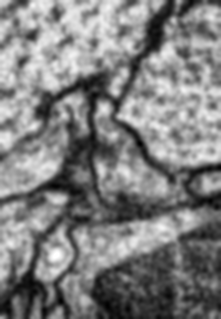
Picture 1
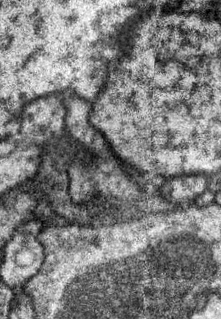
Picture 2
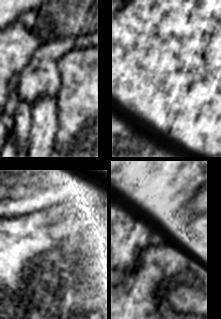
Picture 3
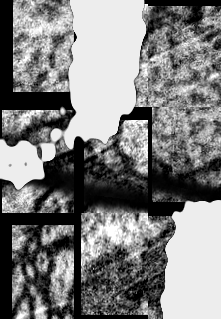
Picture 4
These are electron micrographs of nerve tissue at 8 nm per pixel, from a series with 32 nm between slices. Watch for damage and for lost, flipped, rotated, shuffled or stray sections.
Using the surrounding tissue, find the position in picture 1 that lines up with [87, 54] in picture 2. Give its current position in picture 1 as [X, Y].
[109, 49]

